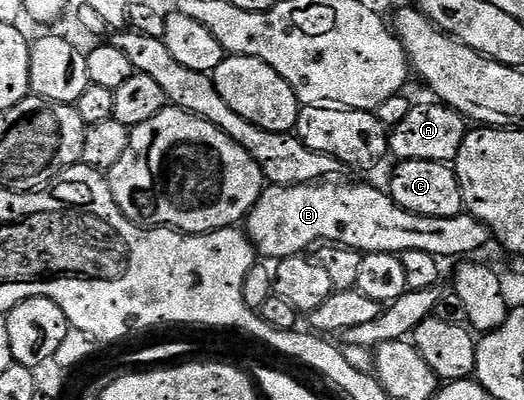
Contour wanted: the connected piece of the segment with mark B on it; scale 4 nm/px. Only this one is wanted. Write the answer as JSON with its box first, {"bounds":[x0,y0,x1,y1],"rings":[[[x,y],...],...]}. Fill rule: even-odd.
{"bounds":[244,180,491,260],"rings":[[[330,180],[309,186],[271,186],[267,185],[258,203],[250,209],[244,222],[244,230],[255,251],[266,258],[281,260],[297,254],[305,255],[309,246],[333,244],[347,246],[353,250],[361,250],[363,254],[397,254],[399,256],[415,250],[431,255],[437,260],[444,258],[465,259],[474,256],[477,250],[491,245],[490,229],[480,220],[476,220],[465,212],[454,218],[425,218],[419,214],[408,212],[394,203],[385,189],[377,190],[374,186],[333,186]]]}

